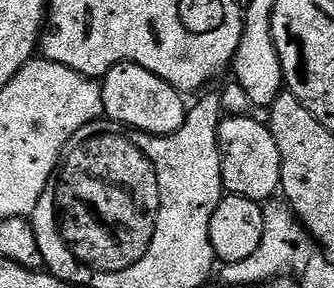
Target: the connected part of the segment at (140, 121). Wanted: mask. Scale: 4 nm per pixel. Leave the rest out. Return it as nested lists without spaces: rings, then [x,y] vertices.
[[[123,62],[117,64],[100,81],[103,94],[103,113],[116,124],[125,124],[152,136],[170,136],[183,126],[187,111],[186,97],[176,92],[163,78],[143,70],[143,66]]]

